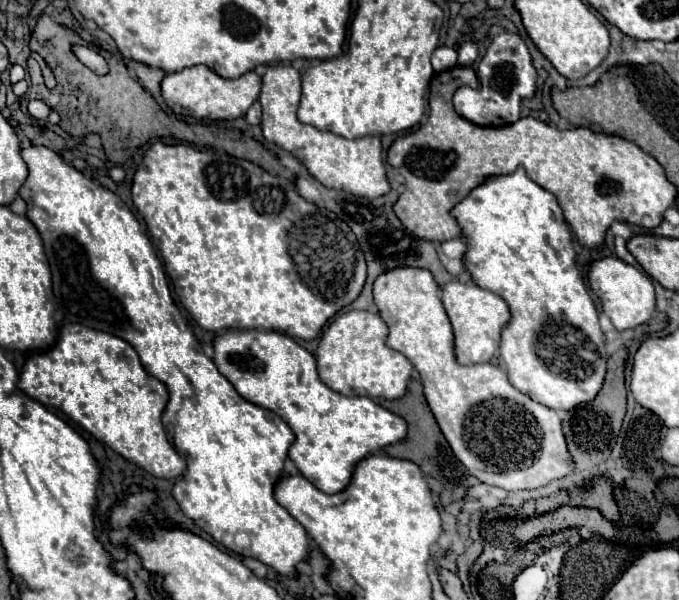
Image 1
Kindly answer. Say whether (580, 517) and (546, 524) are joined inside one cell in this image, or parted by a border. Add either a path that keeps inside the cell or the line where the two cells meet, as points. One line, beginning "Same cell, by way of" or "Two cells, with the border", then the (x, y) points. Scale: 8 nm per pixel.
Same cell, by way of (561, 514)

